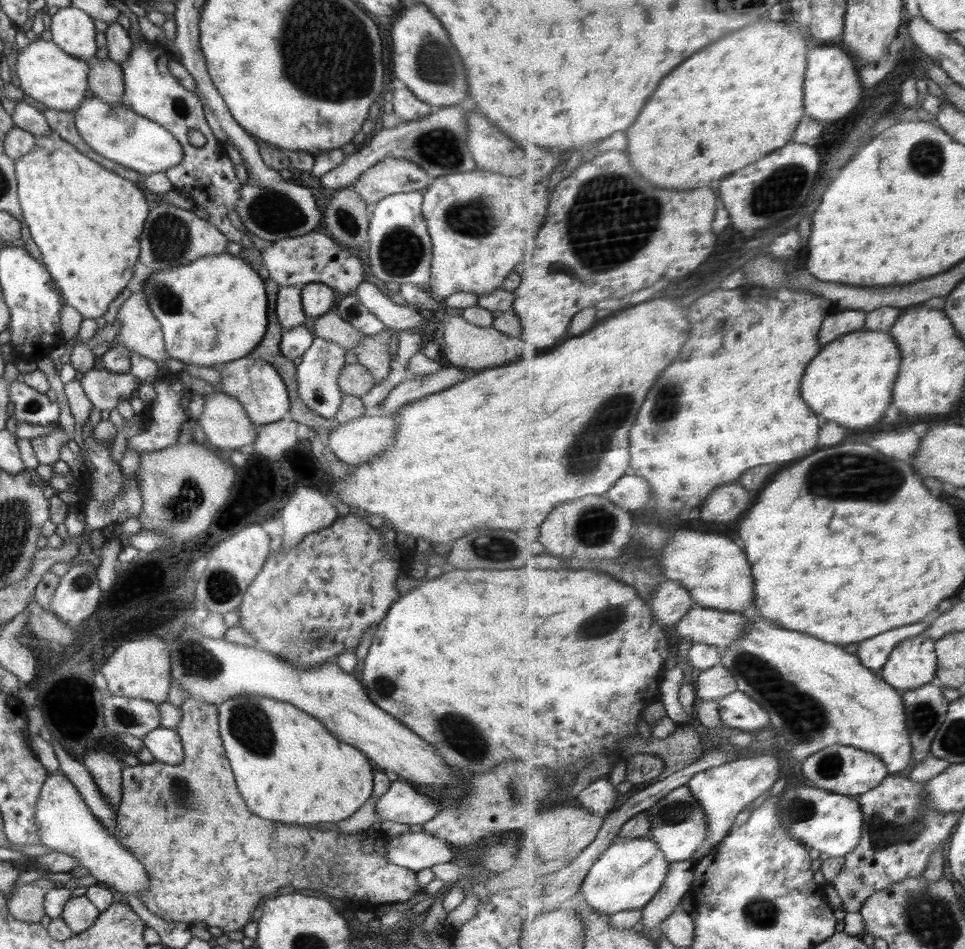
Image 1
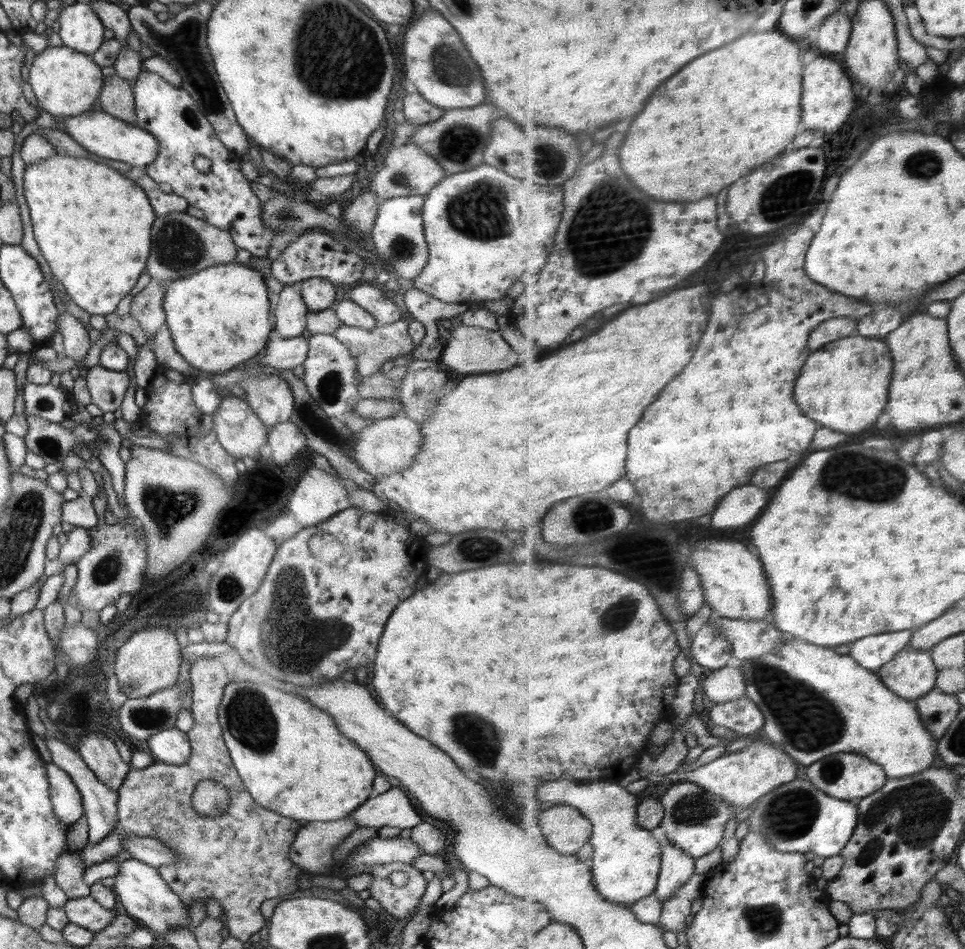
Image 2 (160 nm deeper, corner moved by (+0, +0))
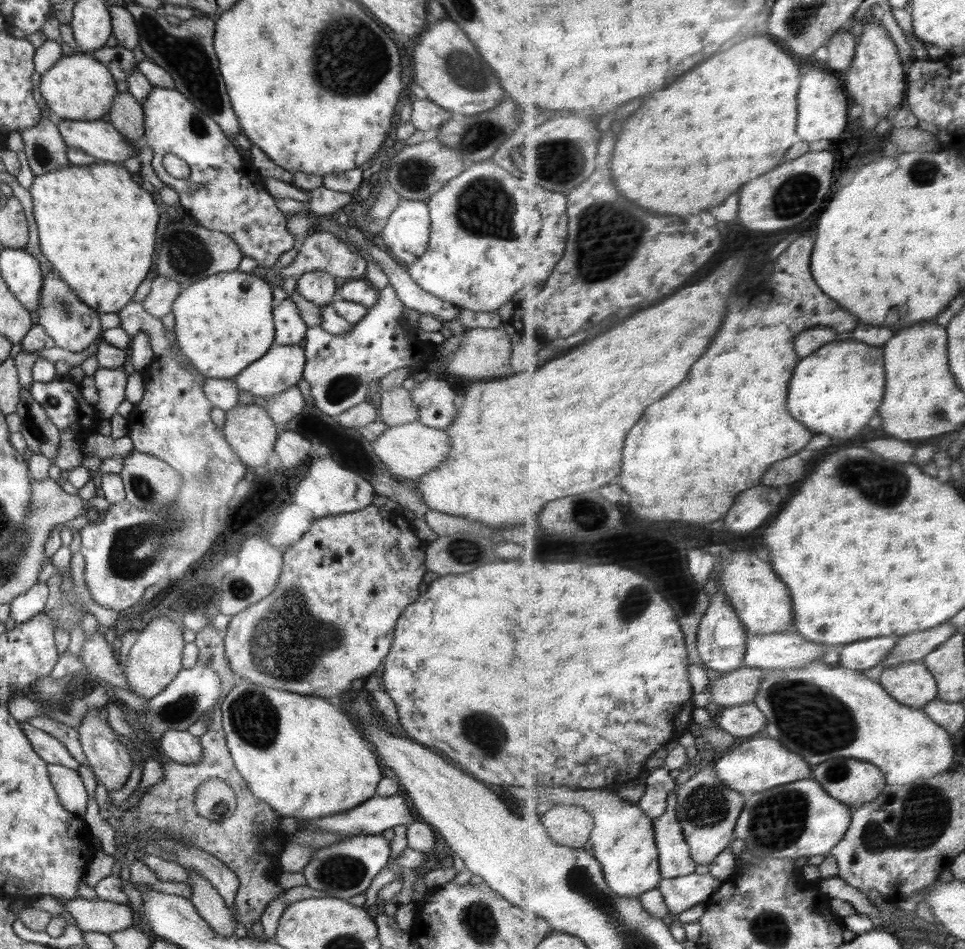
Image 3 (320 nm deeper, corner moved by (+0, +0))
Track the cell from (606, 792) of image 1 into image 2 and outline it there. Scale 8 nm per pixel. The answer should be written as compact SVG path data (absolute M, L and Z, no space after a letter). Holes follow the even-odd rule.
M558 780L540 786L537 798L541 807L557 804L575 806L595 824L591 838L594 880L598 890L609 901L632 908L635 902L657 892L664 849L652 830L643 827L639 821L642 799L636 793L628 792L617 781L579 783Z

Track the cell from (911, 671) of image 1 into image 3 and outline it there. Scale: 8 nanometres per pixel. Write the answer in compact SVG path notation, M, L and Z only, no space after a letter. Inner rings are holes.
M925 660L891 667L878 679L900 703L924 709L939 697L939 682Z

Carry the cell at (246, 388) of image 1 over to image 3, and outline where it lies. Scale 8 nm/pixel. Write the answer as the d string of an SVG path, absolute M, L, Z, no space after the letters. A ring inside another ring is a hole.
M297 386L274 396L265 397L267 415L275 422L276 426L287 424L294 416L300 414L305 405L302 392Z

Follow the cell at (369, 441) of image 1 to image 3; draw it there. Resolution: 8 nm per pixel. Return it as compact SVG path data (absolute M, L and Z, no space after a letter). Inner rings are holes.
M416 421L388 427L384 434L371 443L371 448L395 479L416 481L444 462L450 452L450 445L451 440L444 430L430 428Z

